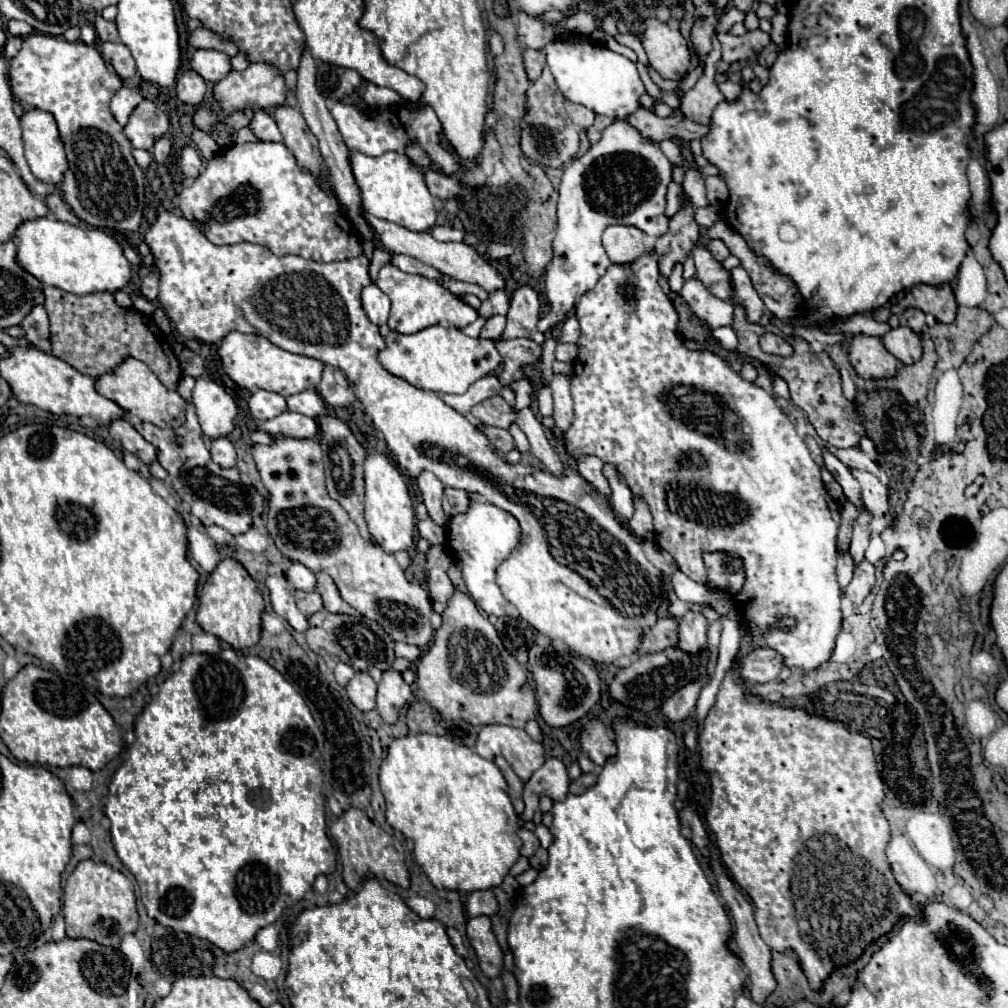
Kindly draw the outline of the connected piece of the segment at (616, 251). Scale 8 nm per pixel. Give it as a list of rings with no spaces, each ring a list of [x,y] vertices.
[[[608,226],[602,244],[612,264],[632,264],[646,250],[653,250],[657,239],[634,230],[632,226]]]

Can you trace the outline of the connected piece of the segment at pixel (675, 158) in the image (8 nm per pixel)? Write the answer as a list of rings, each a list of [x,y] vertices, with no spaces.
[[[662,140],[662,142],[660,142],[660,150],[666,154],[666,158],[668,158],[672,164],[686,164],[686,160],[680,156],[680,148],[678,148],[672,140]]]

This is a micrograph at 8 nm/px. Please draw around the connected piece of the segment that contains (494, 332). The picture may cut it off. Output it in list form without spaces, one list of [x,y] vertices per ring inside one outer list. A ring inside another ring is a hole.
[[[492,316],[490,320],[486,320],[486,324],[484,324],[482,332],[480,332],[480,338],[494,338],[494,340],[498,340],[502,330],[504,330],[504,326],[506,326],[506,318],[504,316]]]

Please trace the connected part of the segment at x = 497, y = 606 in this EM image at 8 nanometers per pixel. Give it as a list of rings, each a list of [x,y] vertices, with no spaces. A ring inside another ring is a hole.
[[[472,502],[468,512],[452,518],[452,524],[448,530],[448,550],[456,560],[462,560],[462,578],[466,582],[466,588],[472,600],[476,602],[476,606],[488,614],[506,616],[508,602],[502,596],[498,584],[494,582],[494,572],[496,572],[496,566],[516,548],[518,540],[520,540],[518,520],[512,514],[492,504]]]

